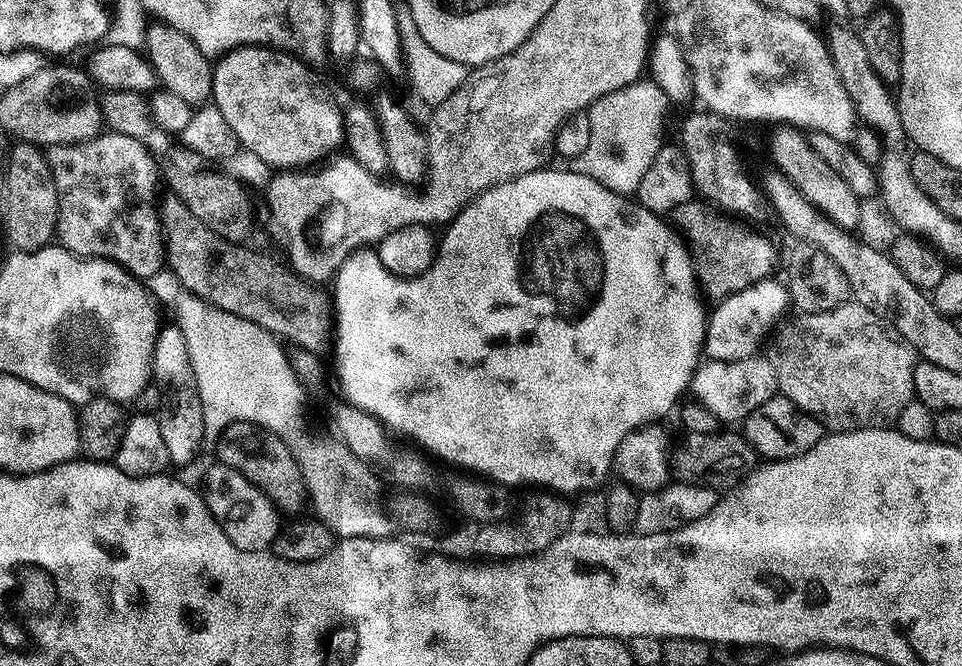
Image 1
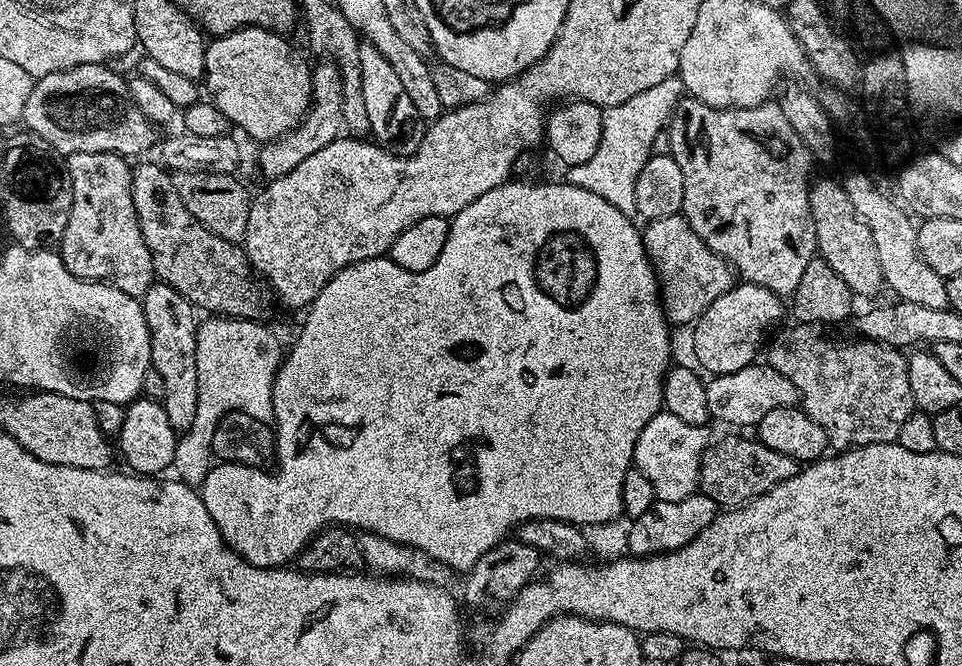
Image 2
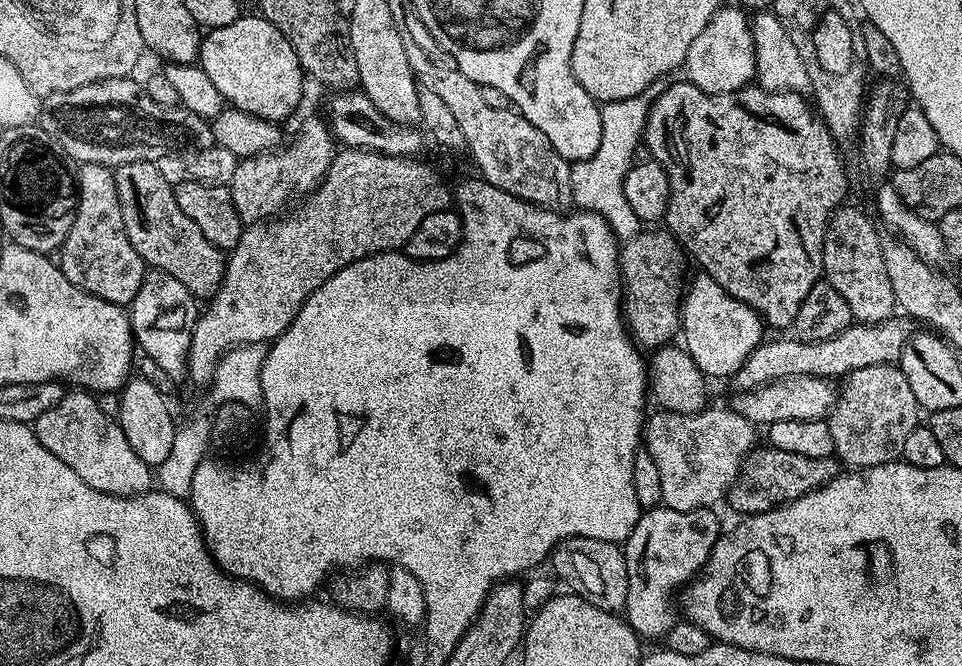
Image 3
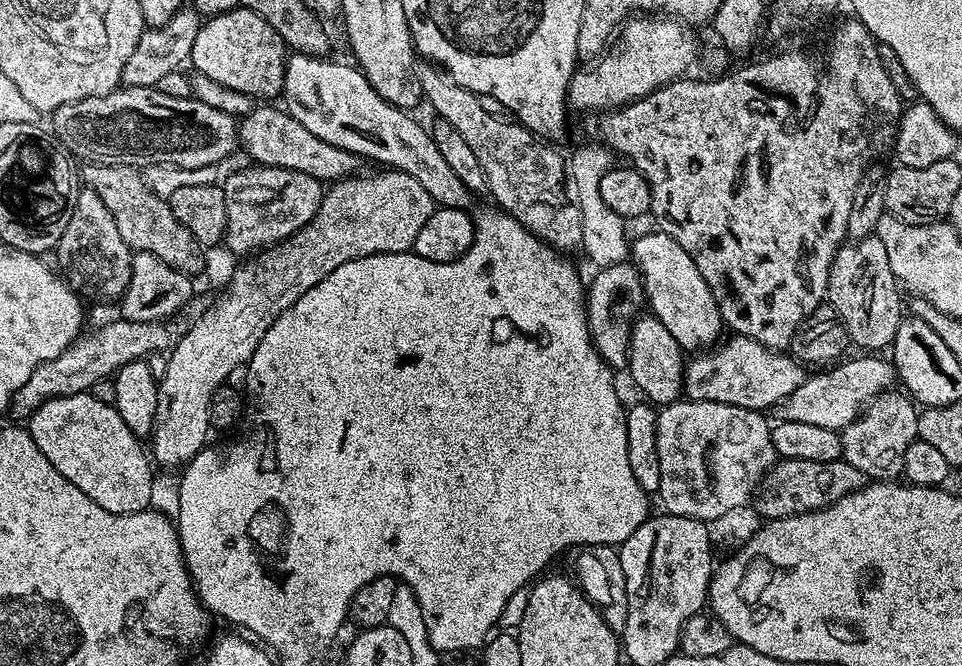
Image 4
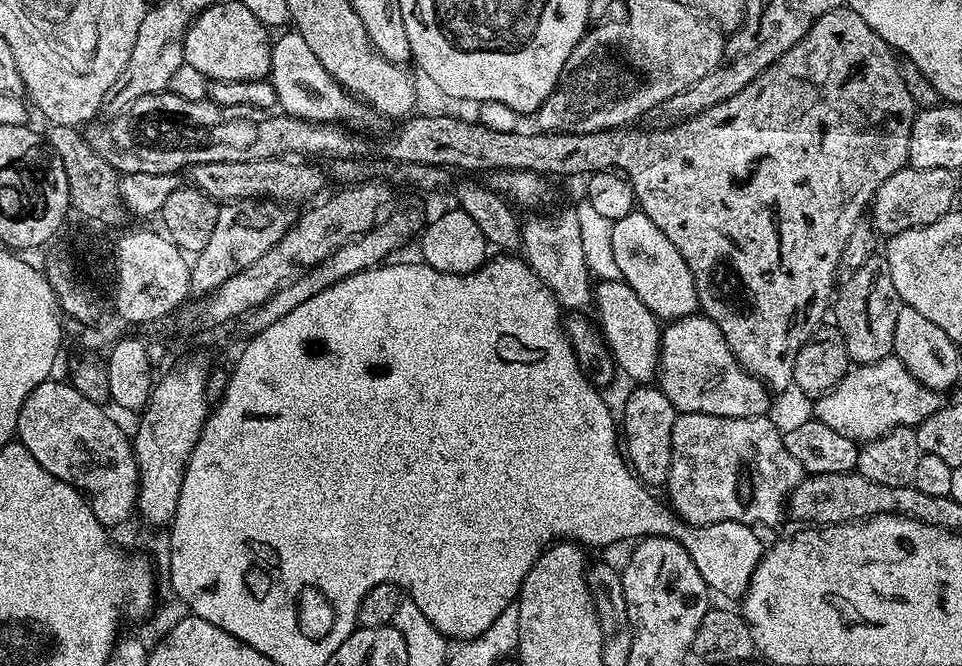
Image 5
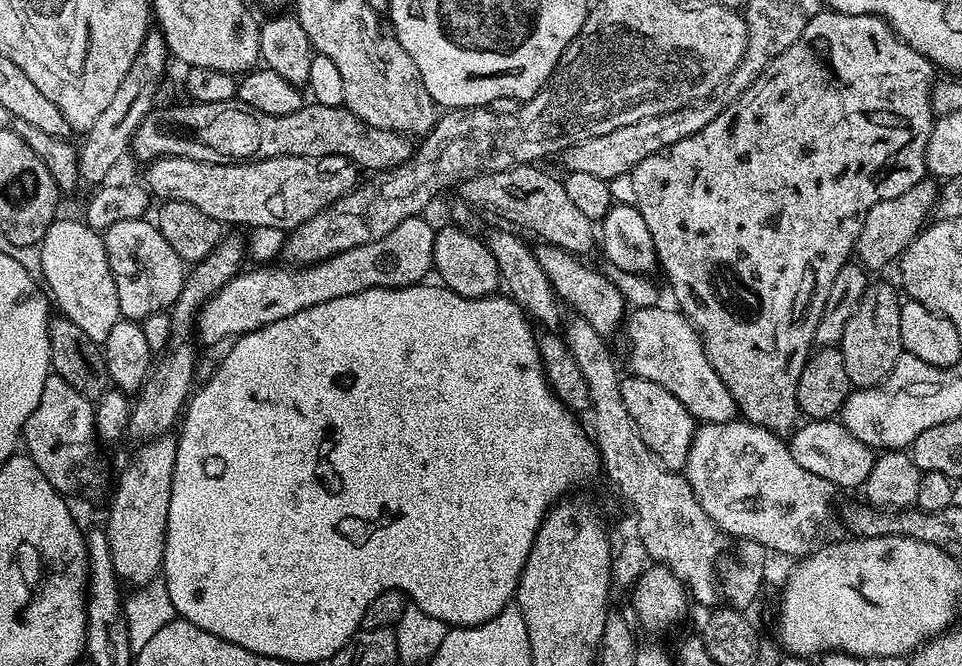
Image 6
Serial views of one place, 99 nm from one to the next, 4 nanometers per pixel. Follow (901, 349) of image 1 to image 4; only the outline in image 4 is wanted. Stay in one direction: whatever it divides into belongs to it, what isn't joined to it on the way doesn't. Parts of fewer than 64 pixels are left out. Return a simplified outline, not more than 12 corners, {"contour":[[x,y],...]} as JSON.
{"contour":[[903,391],[875,396],[840,432],[842,458],[895,481],[918,438]]}

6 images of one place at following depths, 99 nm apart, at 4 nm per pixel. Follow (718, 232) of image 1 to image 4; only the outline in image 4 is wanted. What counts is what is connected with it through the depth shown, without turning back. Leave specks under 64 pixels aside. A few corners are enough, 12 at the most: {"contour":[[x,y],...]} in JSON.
{"contour":[[632,262],[599,269],[586,290],[592,345],[628,367],[645,307]]}

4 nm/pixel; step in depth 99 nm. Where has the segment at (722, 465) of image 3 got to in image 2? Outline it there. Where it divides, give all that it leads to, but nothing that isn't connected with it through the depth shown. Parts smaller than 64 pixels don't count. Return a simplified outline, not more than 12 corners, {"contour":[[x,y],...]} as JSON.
{"contour":[[663,410],[638,434],[632,463],[657,500],[700,488],[705,426]]}

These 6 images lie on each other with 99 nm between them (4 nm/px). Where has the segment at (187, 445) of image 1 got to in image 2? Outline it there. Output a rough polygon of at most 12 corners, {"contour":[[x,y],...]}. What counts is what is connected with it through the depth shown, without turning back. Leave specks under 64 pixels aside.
{"contour":[[153,283],[142,297],[170,426],[198,410],[197,309]]}

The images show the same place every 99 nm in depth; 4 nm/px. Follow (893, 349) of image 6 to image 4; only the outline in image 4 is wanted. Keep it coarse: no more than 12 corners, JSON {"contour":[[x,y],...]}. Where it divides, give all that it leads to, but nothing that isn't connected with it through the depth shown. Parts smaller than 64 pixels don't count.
{"contour":[[875,234],[840,245],[826,300],[860,350],[891,345],[901,285]]}

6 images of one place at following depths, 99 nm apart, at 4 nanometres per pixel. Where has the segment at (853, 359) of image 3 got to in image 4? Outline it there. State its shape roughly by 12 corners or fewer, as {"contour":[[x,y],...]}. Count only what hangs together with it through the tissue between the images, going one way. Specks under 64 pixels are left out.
{"contour":[[729,335],[687,361],[690,400],[769,410],[805,365]]}

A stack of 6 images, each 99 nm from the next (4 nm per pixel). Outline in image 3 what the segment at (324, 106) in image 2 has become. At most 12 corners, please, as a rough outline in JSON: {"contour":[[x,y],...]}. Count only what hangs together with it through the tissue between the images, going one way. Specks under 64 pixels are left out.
{"contour":[[327,119],[246,156],[230,185],[245,225],[322,183],[338,144]]}

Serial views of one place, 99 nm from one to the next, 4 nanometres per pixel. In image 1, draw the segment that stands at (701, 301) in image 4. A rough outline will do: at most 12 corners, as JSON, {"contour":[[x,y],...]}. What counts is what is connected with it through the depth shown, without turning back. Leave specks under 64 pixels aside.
{"contour":[[774,278],[719,301],[703,351],[716,361],[755,355],[789,311]]}

